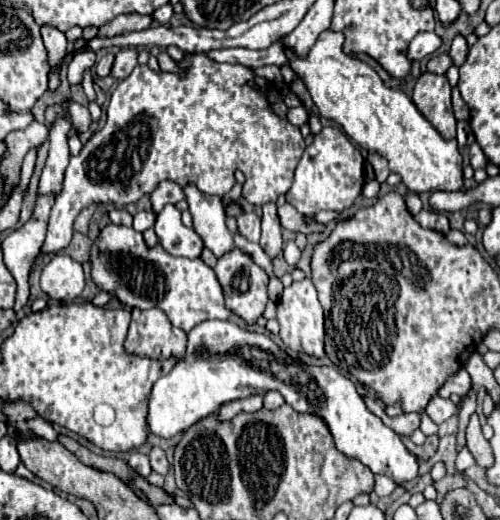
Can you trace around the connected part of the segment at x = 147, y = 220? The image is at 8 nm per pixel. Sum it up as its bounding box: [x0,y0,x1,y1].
[133,211,157,233]

